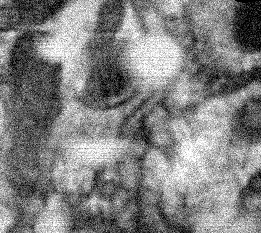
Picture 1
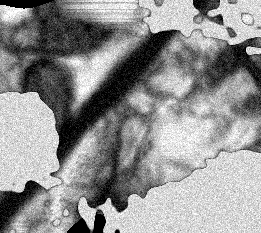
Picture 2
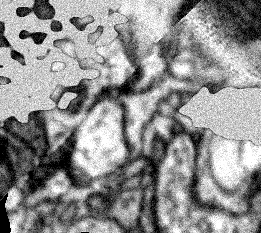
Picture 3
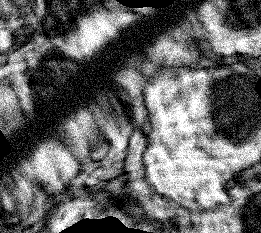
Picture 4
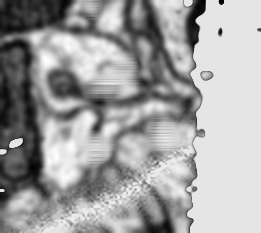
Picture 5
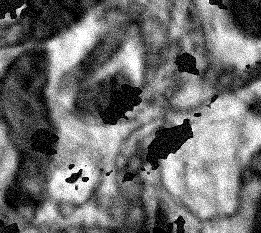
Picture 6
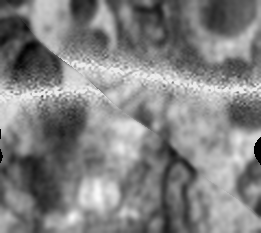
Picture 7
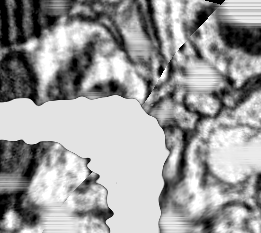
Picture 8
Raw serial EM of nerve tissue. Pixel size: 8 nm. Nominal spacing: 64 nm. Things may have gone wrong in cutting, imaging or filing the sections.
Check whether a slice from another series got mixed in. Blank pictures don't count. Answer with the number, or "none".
none

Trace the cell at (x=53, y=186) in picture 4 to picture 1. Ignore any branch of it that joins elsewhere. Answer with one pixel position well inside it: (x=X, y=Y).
(x=75, y=174)

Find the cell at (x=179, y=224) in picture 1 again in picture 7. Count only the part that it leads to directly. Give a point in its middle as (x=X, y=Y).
(x=214, y=138)

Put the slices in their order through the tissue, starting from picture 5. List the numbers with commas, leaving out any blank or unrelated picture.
5, 3, 8, 2, 6, 1, 7, 4

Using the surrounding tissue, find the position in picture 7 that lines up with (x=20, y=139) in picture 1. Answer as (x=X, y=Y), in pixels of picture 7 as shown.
(x=50, y=149)

